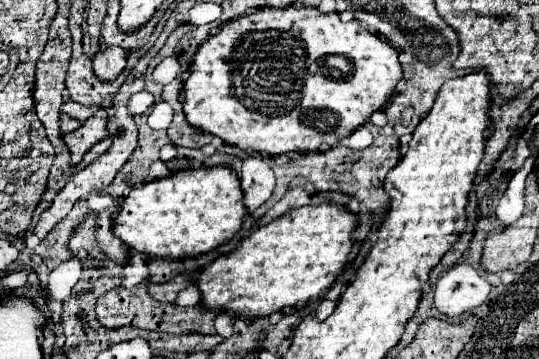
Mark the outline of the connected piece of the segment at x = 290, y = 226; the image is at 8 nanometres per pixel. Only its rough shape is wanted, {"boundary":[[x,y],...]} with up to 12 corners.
{"boundary":[[298,207],[198,275],[208,309],[256,319],[328,291],[358,219]]}

